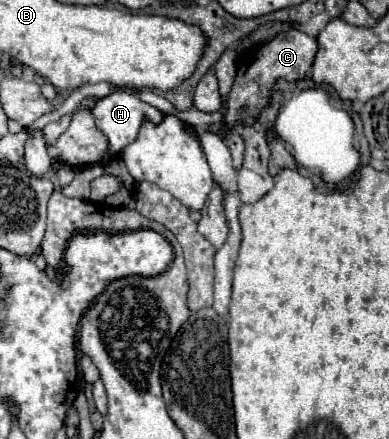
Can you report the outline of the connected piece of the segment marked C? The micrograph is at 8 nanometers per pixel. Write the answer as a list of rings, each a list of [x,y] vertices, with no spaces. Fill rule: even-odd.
[[[291,28],[283,34],[277,34],[273,40],[269,40],[263,48],[259,48],[259,52],[255,54],[255,60],[251,60],[247,64],[245,72],[239,72],[235,76],[233,88],[231,88],[227,102],[225,102],[225,120],[223,120],[225,126],[233,126],[235,122],[243,122],[243,118],[239,114],[241,108],[249,108],[245,112],[251,118],[257,118],[259,112],[269,106],[269,100],[271,100],[271,94],[273,94],[277,80],[285,78],[289,82],[297,82],[297,80],[305,78],[307,70],[313,64],[315,54],[317,54],[317,40],[313,36],[307,36],[305,32],[301,32],[297,28]]]

